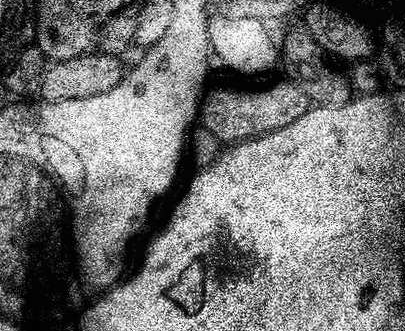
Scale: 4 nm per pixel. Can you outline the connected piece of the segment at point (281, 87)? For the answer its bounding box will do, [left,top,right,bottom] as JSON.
[198,80,310,144]

